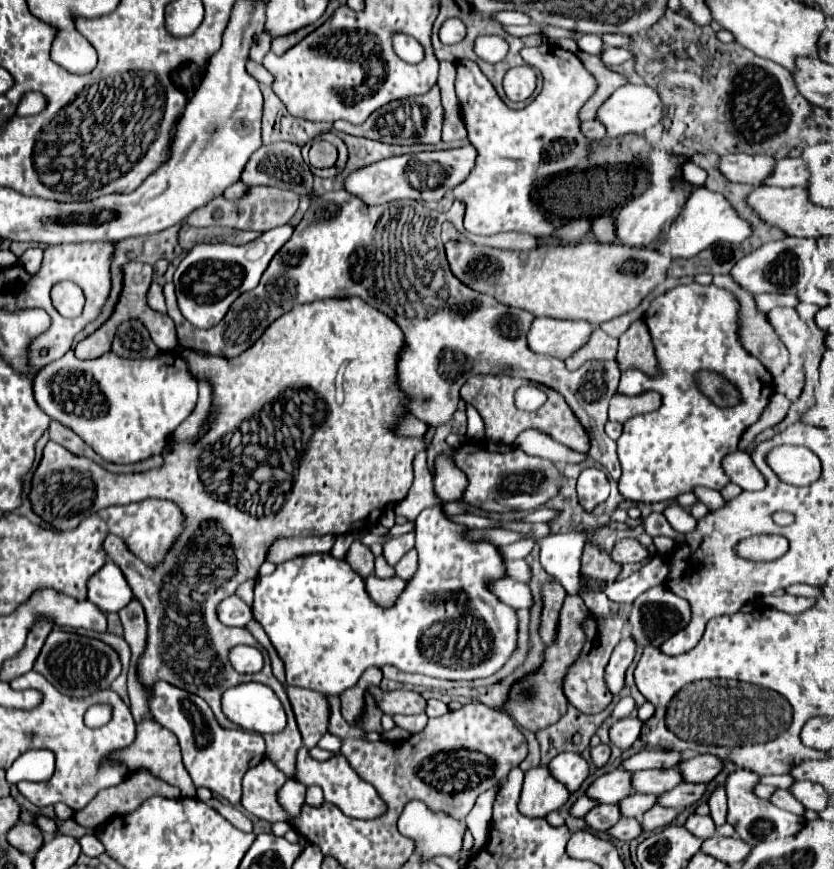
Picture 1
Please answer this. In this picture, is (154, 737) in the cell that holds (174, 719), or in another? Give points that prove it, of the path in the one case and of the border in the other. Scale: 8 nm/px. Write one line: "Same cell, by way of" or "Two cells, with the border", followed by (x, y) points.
Two cells, with the border (149, 715), (164, 730), (174, 733), (174, 738), (178, 739), (183, 765), (189, 772), (196, 788)

